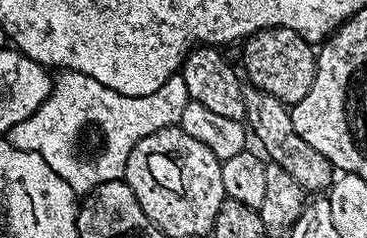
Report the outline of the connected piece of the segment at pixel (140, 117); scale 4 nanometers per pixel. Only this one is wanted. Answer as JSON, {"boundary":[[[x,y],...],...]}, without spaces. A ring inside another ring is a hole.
{"boundary":[[[60,70],[54,76],[51,95],[32,114],[33,118],[41,121],[47,121],[47,115],[51,115],[53,131],[59,131],[59,135],[55,135],[57,139],[49,143],[27,141],[23,143],[23,149],[37,152],[49,169],[53,169],[53,173],[57,173],[57,177],[61,177],[61,181],[65,181],[76,196],[82,197],[105,181],[123,179],[127,173],[129,153],[133,153],[137,141],[149,137],[149,133],[176,126],[189,102],[189,89],[179,73],[171,75],[169,81],[157,89],[157,93],[129,97],[101,85],[101,81],[80,71]],[[87,127],[96,127],[103,138],[103,151],[97,152],[92,159],[86,159],[79,152],[79,138],[86,133]]]}

